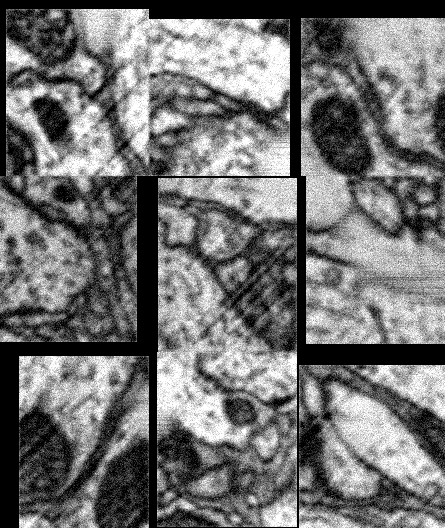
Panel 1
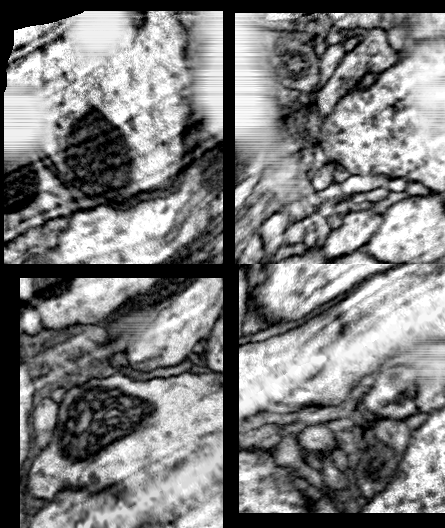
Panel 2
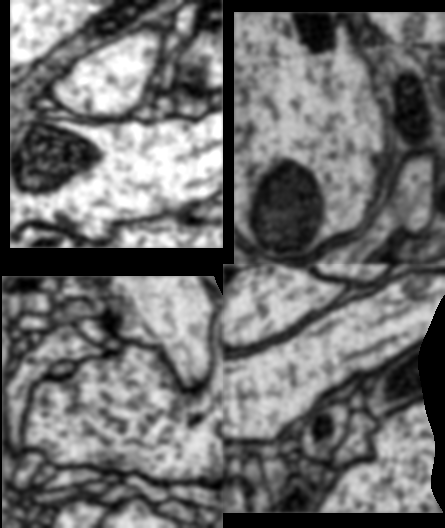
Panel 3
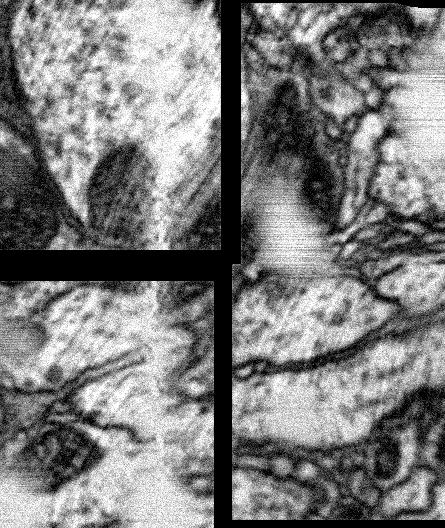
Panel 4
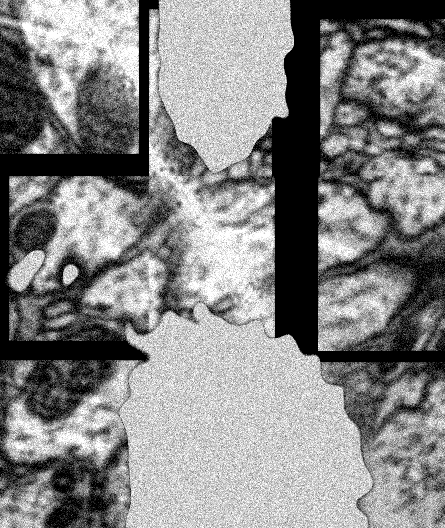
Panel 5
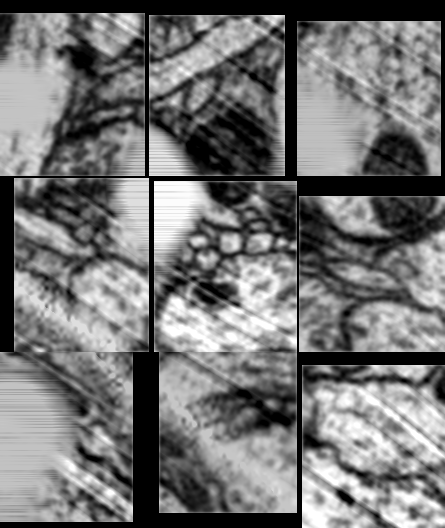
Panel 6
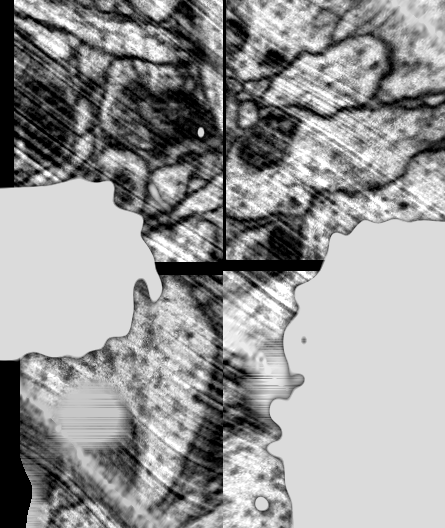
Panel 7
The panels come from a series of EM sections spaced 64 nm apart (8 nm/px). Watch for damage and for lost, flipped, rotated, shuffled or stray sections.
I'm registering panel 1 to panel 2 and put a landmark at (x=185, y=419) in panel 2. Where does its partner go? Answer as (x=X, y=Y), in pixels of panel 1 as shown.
(x=239, y=31)

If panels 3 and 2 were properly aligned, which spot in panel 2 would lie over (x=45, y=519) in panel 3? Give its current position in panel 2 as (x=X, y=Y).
(x=332, y=223)

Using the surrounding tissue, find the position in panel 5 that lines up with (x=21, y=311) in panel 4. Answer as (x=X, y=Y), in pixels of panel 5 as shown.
(x=40, y=191)

